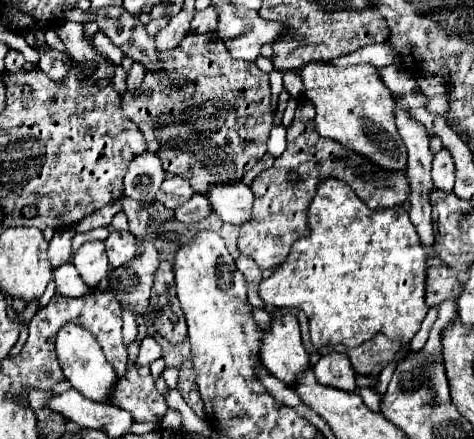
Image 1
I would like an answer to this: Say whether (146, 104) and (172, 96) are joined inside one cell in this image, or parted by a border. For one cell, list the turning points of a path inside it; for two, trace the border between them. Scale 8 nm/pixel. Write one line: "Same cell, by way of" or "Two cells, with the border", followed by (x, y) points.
Same cell, by way of (164, 100)

